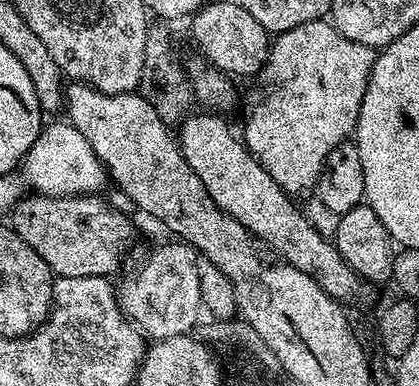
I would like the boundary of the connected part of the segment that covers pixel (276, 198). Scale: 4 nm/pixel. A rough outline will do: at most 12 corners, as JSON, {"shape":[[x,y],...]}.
{"shape":[[222,115],[179,143],[207,194],[342,306],[374,285],[343,262]]}

